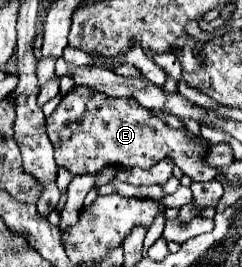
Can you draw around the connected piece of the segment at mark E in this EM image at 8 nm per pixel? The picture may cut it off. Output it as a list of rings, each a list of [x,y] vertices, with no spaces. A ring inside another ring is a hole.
[[[74,86],[58,104],[58,108],[46,118],[46,130],[48,138],[54,144],[56,152],[56,164],[70,170],[72,176],[80,174],[94,174],[102,170],[104,166],[138,166],[138,168],[152,168],[160,160],[168,158],[172,160],[186,176],[190,176],[194,182],[208,182],[220,174],[218,168],[206,166],[206,154],[208,150],[196,142],[194,134],[186,134],[182,128],[170,128],[164,118],[154,116],[152,110],[144,106],[136,106],[134,98],[110,98],[106,94],[100,94],[88,86]]]

